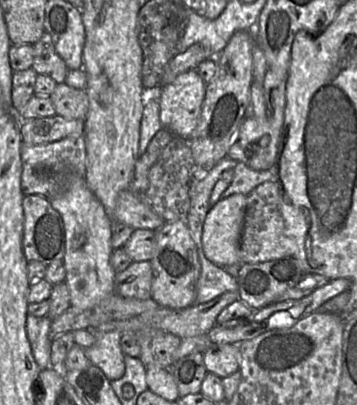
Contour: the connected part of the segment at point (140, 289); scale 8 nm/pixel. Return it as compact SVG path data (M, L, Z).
M133 261L124 271L117 272L114 279L116 294L147 300L151 294L152 268L149 261Z

